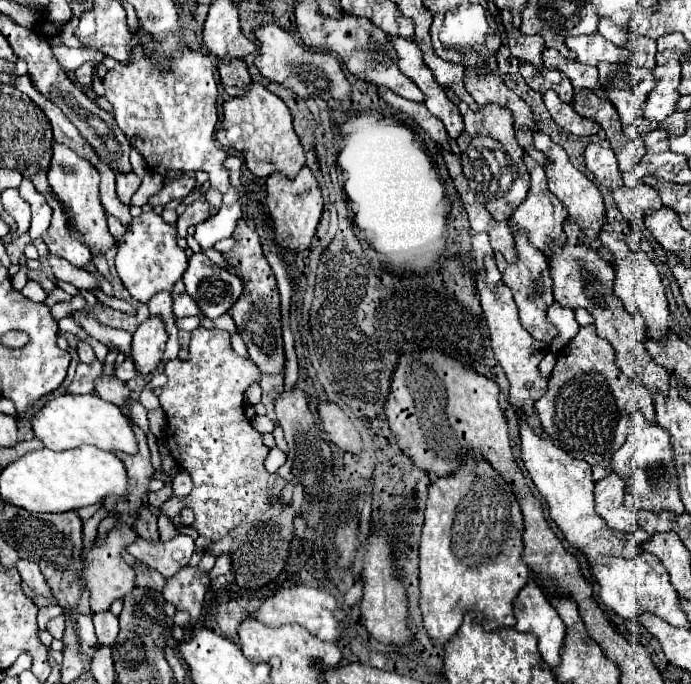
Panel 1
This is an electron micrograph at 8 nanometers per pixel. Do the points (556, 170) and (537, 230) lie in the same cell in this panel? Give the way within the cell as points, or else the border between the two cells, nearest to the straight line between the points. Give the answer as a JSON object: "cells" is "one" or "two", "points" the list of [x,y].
{"cells":"two","points":[[544,166],[548,189],[552,191],[553,196],[557,196],[557,200],[560,200],[561,204],[564,204],[569,216]]}

